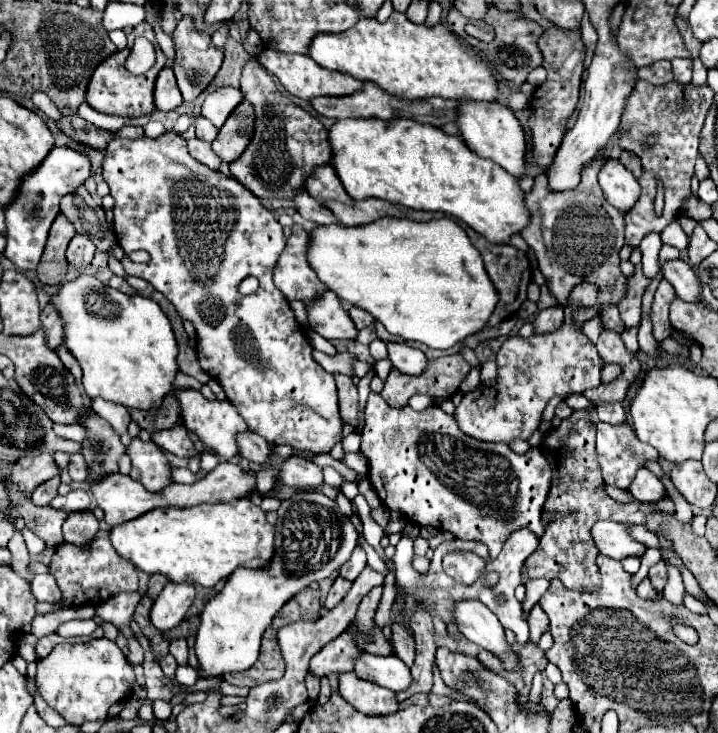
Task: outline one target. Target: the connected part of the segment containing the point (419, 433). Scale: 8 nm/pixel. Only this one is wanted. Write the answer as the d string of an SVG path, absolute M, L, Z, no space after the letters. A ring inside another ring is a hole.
M371 392L369 398L367 398L367 406L365 406L365 428L361 432L361 452L369 458L369 482L373 484L377 496L381 498L383 506L389 508L389 510L399 510L403 512L411 522L419 524L419 526L433 526L437 530L445 530L445 532L451 532L453 536L461 538L461 540L477 540L477 542L483 542L487 548L489 548L489 556L495 558L507 536L511 536L511 532L517 532L519 528L531 528L531 532L535 532L539 538L543 536L543 526L541 526L541 508L543 508L543 502L549 494L549 486L551 486L551 466L547 462L547 458L539 452L539 448L531 448L529 452L525 454L515 454L507 444L491 444L491 442L481 442L481 440L475 440L467 434L463 434L459 428L457 428L457 422L453 416L445 414L439 406L429 406L421 412L415 412L413 408L405 406L405 408L391 408L379 394Z

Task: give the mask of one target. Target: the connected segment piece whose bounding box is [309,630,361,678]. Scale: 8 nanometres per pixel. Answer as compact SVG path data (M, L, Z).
M345 630L339 640L331 640L321 652L311 658L309 672L317 678L325 678L329 674L345 674L353 670L355 658L361 654L353 640L353 632Z

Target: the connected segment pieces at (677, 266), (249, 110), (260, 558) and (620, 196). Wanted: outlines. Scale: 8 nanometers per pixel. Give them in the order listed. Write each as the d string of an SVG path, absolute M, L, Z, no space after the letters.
M681 258L673 262L665 262L663 276L673 284L677 296L685 302L701 302L701 282L697 280L691 264Z
M243 100L235 108L235 112L227 118L223 128L219 130L219 136L213 140L211 148L217 152L217 156L221 160L233 162L247 148L247 144L253 136L253 128L255 128L253 106L247 100Z
M251 500L201 504L193 508L155 508L131 522L119 524L109 538L119 556L135 562L147 574L163 574L171 582L193 582L215 588L235 568L265 568L275 552L275 528Z
M607 160L607 164L599 172L599 186L605 200L623 214L627 214L635 206L641 194L639 182L619 160Z

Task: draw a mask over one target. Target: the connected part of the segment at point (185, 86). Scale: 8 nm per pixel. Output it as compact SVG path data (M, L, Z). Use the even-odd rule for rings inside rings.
M185 16L183 20L179 20L175 32L173 32L173 42L175 42L175 60L171 64L175 78L177 78L177 86L183 94L185 102L193 102L215 78L215 74L219 72L221 64L223 64L223 48L217 48L211 42L211 36L205 32L199 32L193 24L193 20L189 16Z

